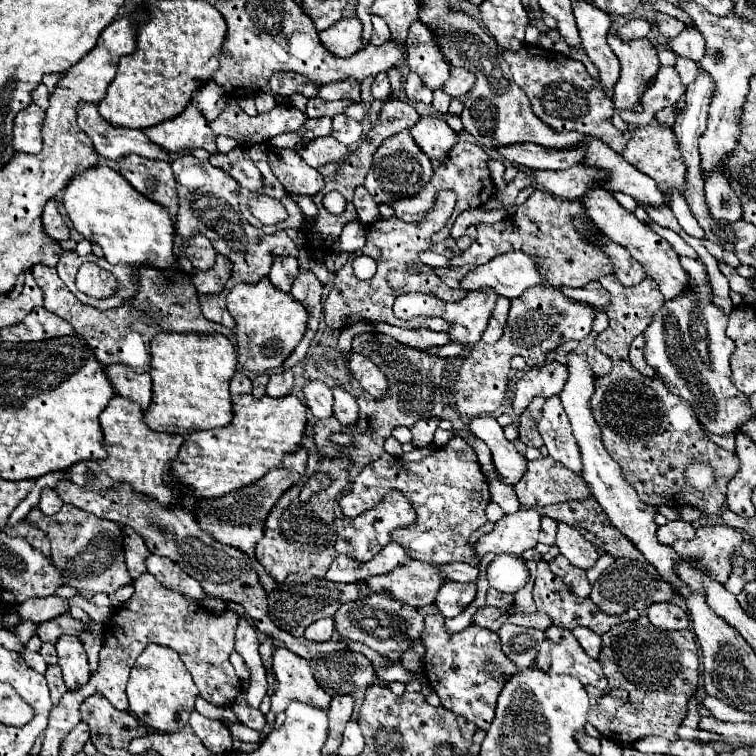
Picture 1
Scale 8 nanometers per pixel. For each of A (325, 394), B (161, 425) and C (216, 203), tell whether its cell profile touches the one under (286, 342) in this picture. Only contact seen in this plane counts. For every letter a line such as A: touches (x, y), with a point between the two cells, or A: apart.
A: apart
B: touches (236, 357)
C: touches (229, 292)

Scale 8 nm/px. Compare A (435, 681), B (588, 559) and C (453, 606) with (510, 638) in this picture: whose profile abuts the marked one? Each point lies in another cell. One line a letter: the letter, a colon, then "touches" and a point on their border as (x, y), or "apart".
A: touches (505, 653)
B: apart
C: apart

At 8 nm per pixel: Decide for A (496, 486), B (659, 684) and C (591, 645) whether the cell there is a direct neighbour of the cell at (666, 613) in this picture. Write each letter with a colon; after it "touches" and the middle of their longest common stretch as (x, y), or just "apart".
A: apart
B: touches (663, 629)
C: apart

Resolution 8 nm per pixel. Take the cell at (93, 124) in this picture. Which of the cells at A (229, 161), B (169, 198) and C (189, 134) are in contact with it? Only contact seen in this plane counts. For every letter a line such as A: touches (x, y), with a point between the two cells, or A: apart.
A: apart
B: touches (144, 157)
C: touches (157, 144)

